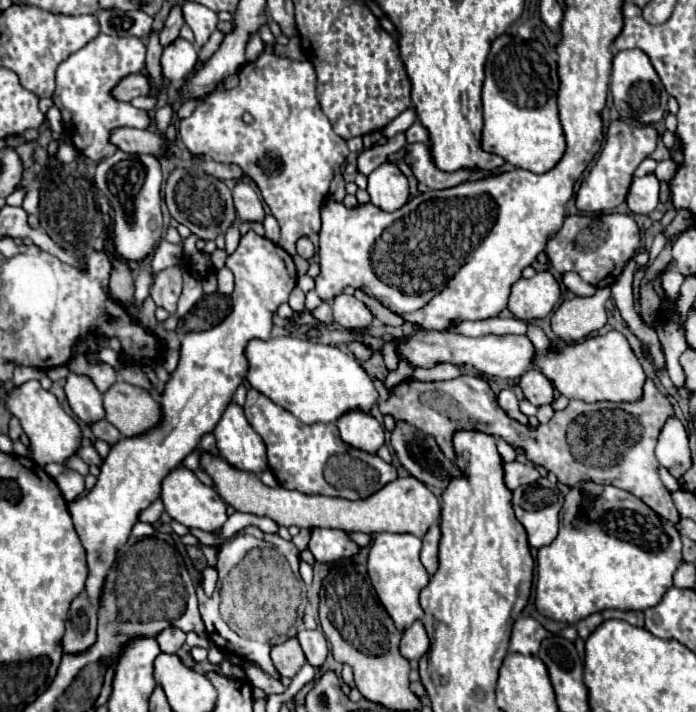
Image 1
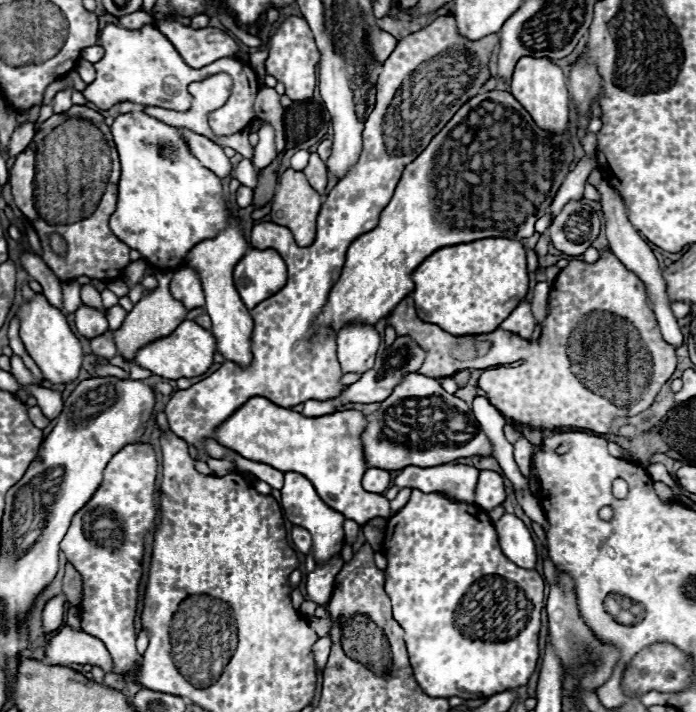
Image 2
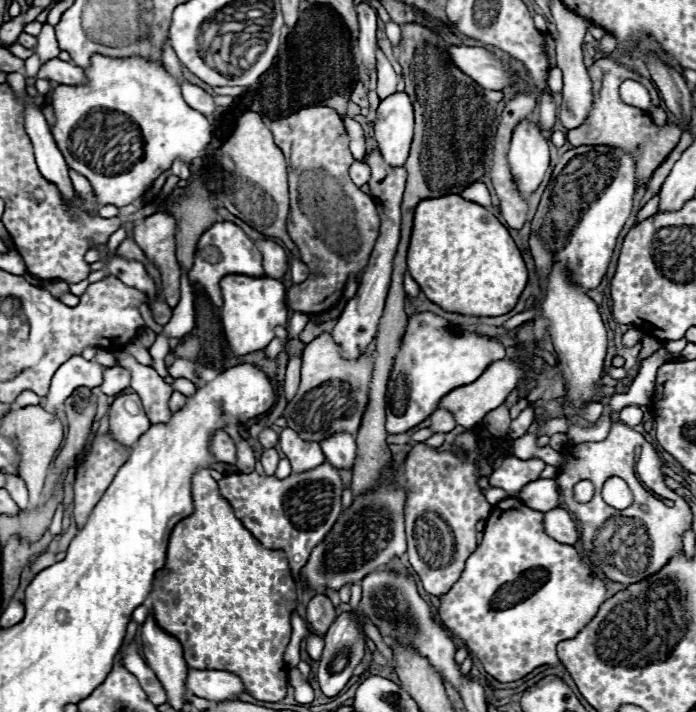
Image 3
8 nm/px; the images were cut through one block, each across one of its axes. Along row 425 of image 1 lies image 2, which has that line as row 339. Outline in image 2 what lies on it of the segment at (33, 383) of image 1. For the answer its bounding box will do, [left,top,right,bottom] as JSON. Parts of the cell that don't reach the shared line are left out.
[16,294,82,384]

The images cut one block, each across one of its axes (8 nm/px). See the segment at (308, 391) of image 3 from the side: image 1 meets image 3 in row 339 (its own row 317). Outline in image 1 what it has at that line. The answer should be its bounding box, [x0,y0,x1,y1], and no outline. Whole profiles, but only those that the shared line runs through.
[312,302,332,322]

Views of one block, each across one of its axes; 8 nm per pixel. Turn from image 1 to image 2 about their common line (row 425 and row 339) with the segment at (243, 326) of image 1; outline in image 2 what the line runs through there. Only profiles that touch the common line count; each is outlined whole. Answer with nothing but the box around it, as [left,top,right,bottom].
[134,320,216,380]

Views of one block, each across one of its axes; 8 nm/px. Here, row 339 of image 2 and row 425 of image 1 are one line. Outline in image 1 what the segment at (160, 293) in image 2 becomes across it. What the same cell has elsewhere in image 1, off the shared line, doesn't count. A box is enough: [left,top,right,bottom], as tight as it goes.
[104,382,162,436]

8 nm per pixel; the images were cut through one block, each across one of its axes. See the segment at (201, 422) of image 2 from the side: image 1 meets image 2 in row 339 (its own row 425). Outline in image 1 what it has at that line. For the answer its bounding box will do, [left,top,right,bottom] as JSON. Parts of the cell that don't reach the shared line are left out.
[244,388,358,500]

